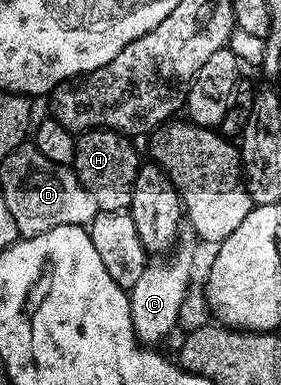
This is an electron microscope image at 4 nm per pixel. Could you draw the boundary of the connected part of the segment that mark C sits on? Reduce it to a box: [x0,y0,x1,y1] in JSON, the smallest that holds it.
[128,228,196,345]

